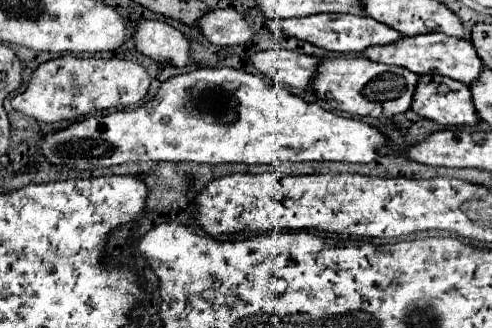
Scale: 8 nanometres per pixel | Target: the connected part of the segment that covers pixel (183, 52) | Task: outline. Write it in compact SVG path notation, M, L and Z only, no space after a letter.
M141 19L135 25L135 47L143 55L151 57L157 63L185 67L189 59L189 41L183 37L181 31L163 23Z

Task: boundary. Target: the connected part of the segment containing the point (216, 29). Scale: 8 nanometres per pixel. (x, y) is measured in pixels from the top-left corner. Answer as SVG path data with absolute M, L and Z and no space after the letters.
M235 9L209 11L199 19L197 27L213 45L245 45L253 37L251 27Z

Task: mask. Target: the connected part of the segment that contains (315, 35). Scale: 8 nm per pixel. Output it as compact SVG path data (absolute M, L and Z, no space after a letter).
M319 13L311 17L301 17L301 19L273 19L273 21L267 21L267 27L273 33L285 33L287 37L295 37L315 47L323 47L327 51L337 51L337 53L361 53L371 45L387 45L401 37L397 31L393 31L391 27L383 23L377 23L371 17L339 15L339 13Z

